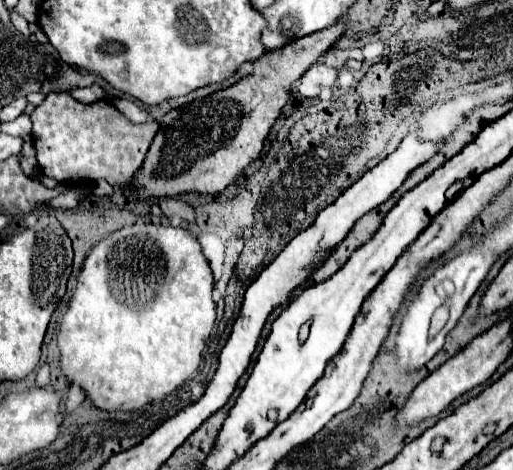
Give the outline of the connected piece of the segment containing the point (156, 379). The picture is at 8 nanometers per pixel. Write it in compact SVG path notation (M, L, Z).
M139 221L133 227L123 227L111 235L107 235L103 241L99 241L91 249L91 253L85 261L85 267L79 275L79 283L77 283L77 289L73 293L71 305L69 305L67 313L63 315L63 321L59 327L59 337L57 337L57 347L61 351L61 373L65 375L65 379L71 385L79 385L81 389L85 385L83 391L89 397L89 401L93 403L93 407L103 409L103 411L137 411L155 399L163 399L165 395L175 391L183 381L187 381L199 369L201 351L205 349L205 345L211 337L213 325L215 325L215 303L213 303L211 291L213 291L211 267L209 267L207 259L203 257L203 251L201 251L197 237L191 235L187 229Z

